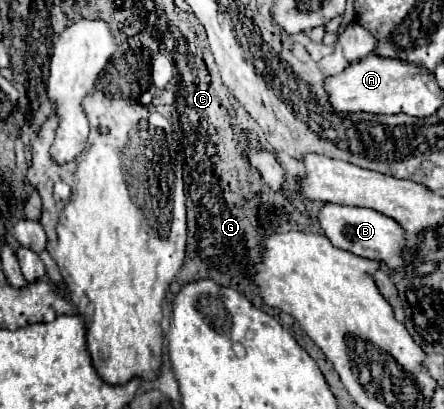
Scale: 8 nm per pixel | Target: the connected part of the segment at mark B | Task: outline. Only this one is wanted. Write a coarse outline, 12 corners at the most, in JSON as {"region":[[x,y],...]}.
{"region":[[324,204],[326,238],[402,272],[404,230],[376,210]]}

